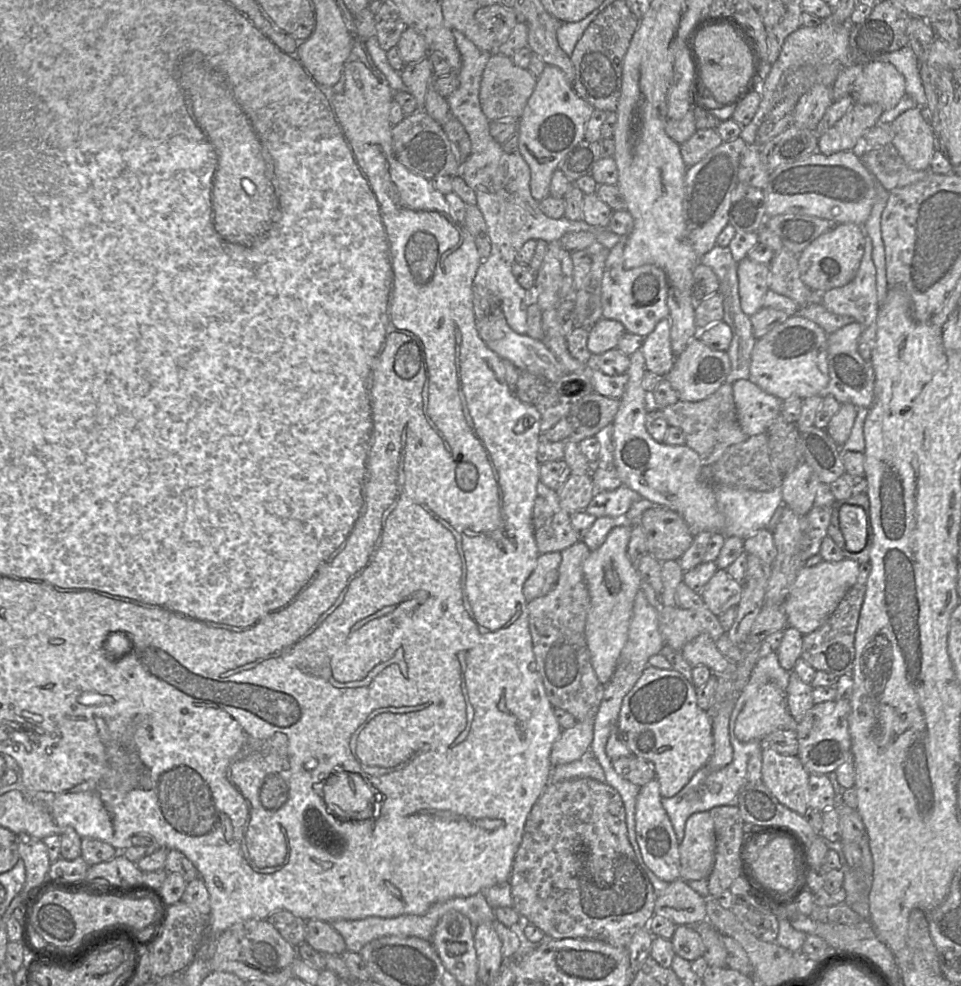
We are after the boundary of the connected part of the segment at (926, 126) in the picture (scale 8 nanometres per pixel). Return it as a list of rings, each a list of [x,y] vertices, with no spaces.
[[[919,107],[899,115],[891,124],[892,145],[907,166],[913,170],[928,170],[937,147],[931,125],[923,118]]]

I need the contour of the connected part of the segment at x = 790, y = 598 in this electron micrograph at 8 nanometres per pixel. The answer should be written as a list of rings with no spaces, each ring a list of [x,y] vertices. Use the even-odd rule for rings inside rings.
[[[845,557],[838,562],[823,560],[815,566],[801,568],[783,603],[787,627],[796,628],[802,635],[821,627],[849,589],[857,583],[859,567],[860,564],[857,561]]]

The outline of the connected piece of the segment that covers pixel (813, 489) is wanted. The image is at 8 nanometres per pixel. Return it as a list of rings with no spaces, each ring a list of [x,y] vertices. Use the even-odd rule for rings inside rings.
[[[802,462],[793,471],[783,475],[783,505],[788,506],[798,515],[806,515],[814,506],[814,500],[820,484],[815,472]]]

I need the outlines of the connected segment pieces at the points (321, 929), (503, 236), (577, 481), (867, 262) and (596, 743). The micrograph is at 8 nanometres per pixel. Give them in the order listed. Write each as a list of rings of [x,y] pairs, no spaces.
[[[305,920],[305,941],[315,950],[323,954],[343,955],[346,950],[344,938],[331,926],[322,920]]]
[[[453,29],[456,46],[461,55],[461,67],[457,72],[459,86],[447,98],[451,114],[457,118],[465,128],[471,141],[471,152],[466,160],[460,162],[456,175],[461,176],[476,194],[476,206],[481,211],[486,222],[491,242],[491,253],[486,260],[482,260],[474,278],[475,287],[483,287],[498,299],[509,326],[518,334],[527,333],[527,309],[531,304],[536,303],[533,291],[527,291],[516,281],[512,273],[512,266],[522,246],[529,240],[543,240],[548,243],[559,242],[560,238],[567,233],[588,231],[596,236],[596,241],[607,249],[611,249],[625,237],[613,233],[608,228],[596,228],[587,224],[584,220],[572,221],[566,217],[553,219],[547,217],[540,209],[539,202],[531,195],[530,179],[531,171],[529,165],[519,152],[508,154],[490,134],[490,120],[482,111],[479,99],[480,83],[482,74],[492,53],[478,48],[462,32]]]
[[[591,473],[570,475],[557,493],[561,508],[570,516],[585,511],[596,494]]]
[[[865,235],[864,254],[855,277],[846,285],[832,288],[822,295],[821,303],[824,307],[837,315],[851,316],[863,326],[863,331],[858,339],[858,351],[863,359],[871,361],[871,350],[877,331],[877,315],[879,301],[877,296],[876,267],[872,258],[873,246],[871,238]]]
[[[639,589],[634,600],[632,618],[628,631],[628,639],[620,654],[614,674],[611,680],[605,685],[604,697],[594,719],[593,741],[590,746],[590,752],[594,755],[604,770],[606,783],[617,790],[622,798],[626,813],[628,839],[633,846],[637,860],[640,862],[653,886],[656,897],[664,893],[664,891],[669,886],[669,883],[658,878],[646,865],[636,840],[636,799],[641,787],[624,779],[615,771],[612,761],[607,755],[606,744],[608,742],[612,728],[615,725],[618,726],[618,717],[624,697],[633,688],[643,671],[649,666],[649,658],[658,653],[660,653],[670,662],[673,670],[680,672],[687,680],[692,683],[692,667],[685,661],[682,656],[682,652],[676,651],[668,645],[665,645],[665,642],[659,631],[659,610],[648,602],[643,590]]]

